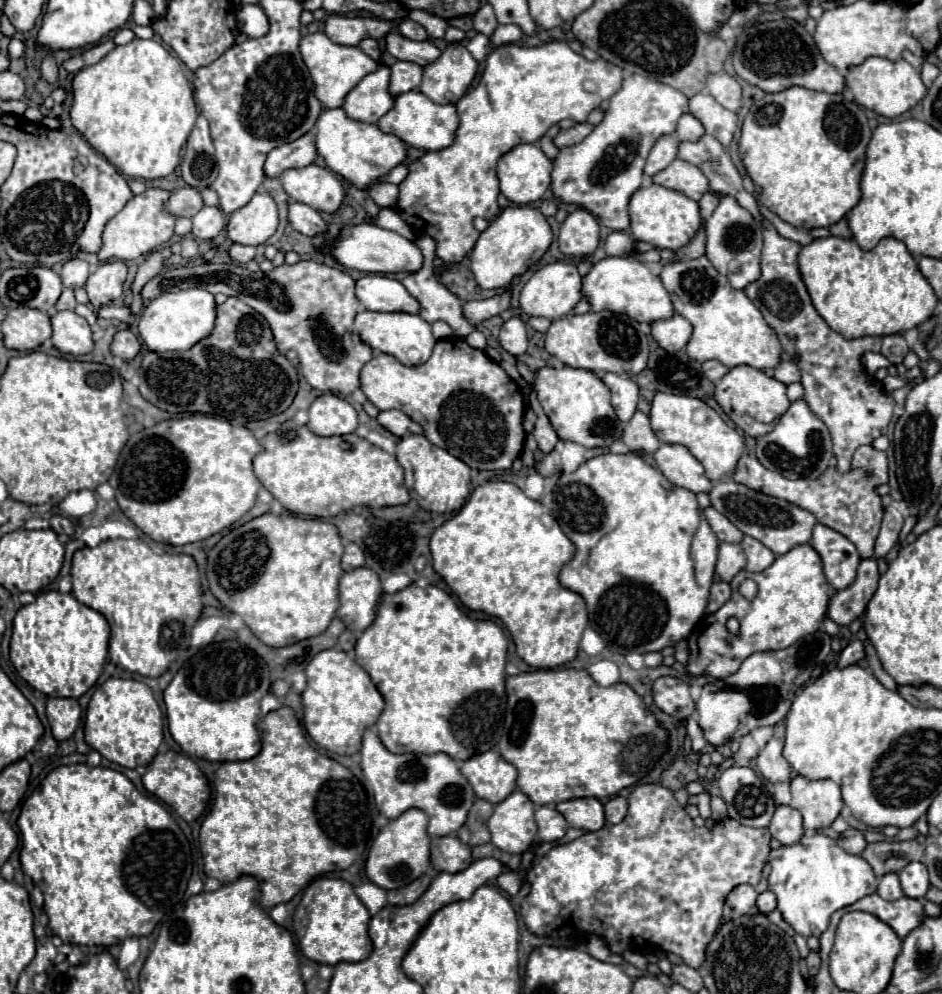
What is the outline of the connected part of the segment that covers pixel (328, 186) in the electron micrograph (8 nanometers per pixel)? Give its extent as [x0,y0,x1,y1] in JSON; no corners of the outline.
[280,164,344,214]

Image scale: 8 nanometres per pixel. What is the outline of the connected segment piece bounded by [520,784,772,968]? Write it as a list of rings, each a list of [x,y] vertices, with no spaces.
[[[644,784],[644,786],[638,786],[632,790],[632,794],[628,796],[628,814],[626,818],[620,822],[620,824],[606,824],[602,830],[598,832],[588,832],[568,844],[560,844],[560,846],[554,846],[536,866],[532,866],[528,870],[528,882],[530,882],[530,894],[522,900],[522,916],[524,916],[524,922],[528,926],[530,932],[538,934],[538,936],[550,936],[550,938],[556,938],[556,940],[564,940],[568,936],[572,936],[572,930],[578,934],[596,934],[600,938],[604,938],[612,952],[616,954],[622,954],[626,948],[642,948],[642,946],[660,946],[664,952],[674,952],[678,954],[688,966],[692,968],[698,968],[702,962],[704,962],[704,952],[706,952],[706,946],[708,942],[714,938],[716,930],[720,928],[722,924],[722,906],[724,906],[724,900],[726,896],[730,894],[730,890],[734,890],[736,886],[740,884],[750,884],[756,892],[766,892],[768,890],[768,882],[766,878],[762,876],[762,868],[768,860],[768,852],[770,852],[770,832],[768,828],[750,828],[750,826],[742,826],[738,824],[736,820],[732,818],[724,818],[720,822],[716,822],[714,830],[708,830],[706,826],[698,828],[694,826],[692,818],[686,814],[686,810],[676,802],[674,794],[660,786],[660,784]]]

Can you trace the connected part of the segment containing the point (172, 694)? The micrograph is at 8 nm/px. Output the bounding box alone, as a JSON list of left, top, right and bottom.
[164,640,268,762]

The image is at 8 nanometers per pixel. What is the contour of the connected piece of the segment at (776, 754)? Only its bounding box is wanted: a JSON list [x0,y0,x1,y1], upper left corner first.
[758,722,792,782]

